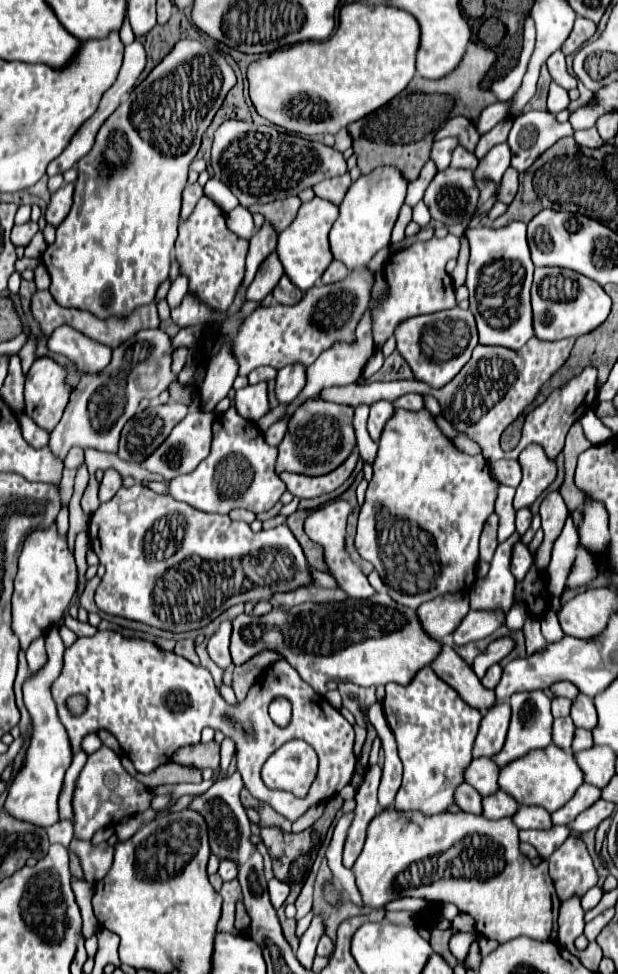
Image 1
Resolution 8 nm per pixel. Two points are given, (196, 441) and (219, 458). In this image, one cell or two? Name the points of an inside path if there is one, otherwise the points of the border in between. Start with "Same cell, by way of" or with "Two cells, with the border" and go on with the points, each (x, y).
Two cells, with the border (167, 484), (172, 482), (173, 478), (195, 470), (210, 453)

